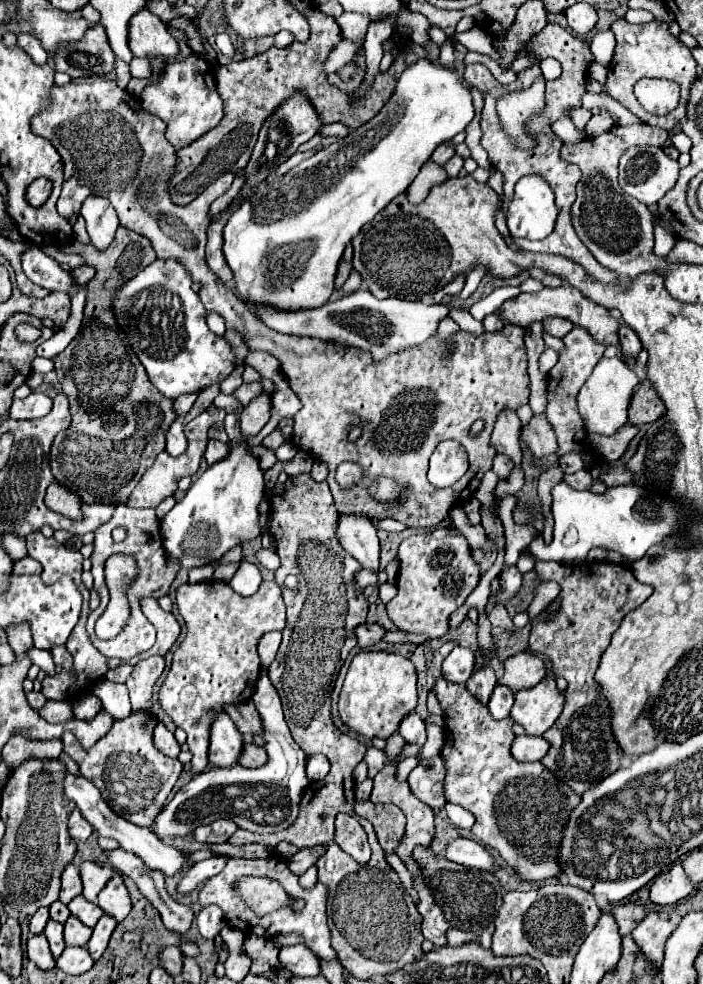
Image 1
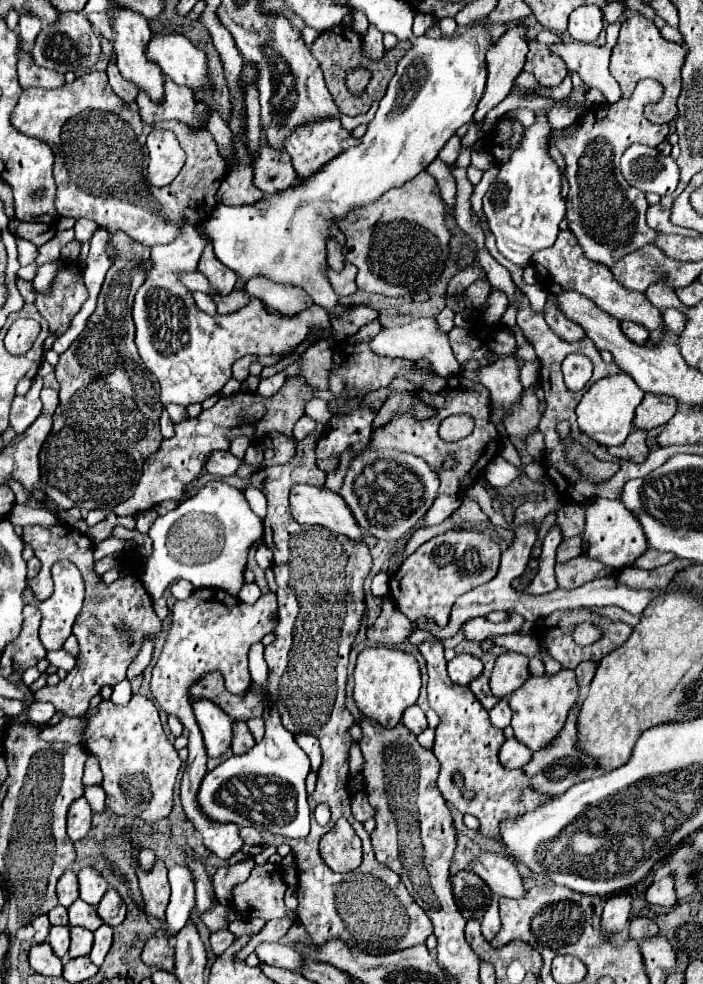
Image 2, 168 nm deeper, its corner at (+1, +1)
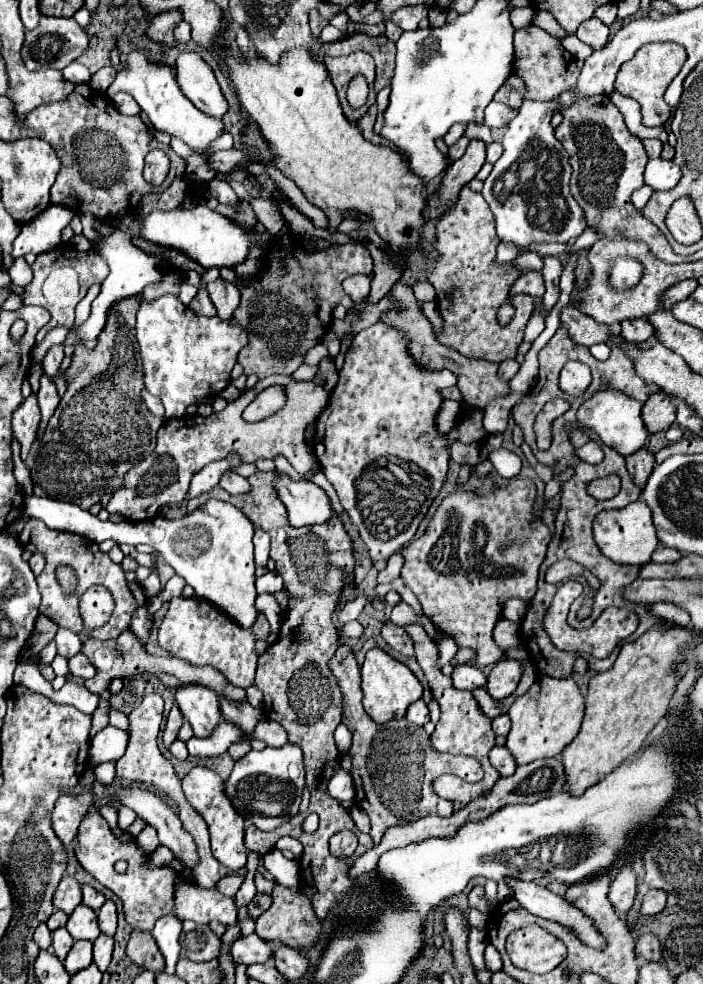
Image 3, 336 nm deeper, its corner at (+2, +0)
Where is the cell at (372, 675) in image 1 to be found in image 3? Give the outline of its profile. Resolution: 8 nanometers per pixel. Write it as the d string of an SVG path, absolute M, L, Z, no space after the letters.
M372 648L366 652L366 660L362 664L362 692L364 692L364 710L378 722L386 724L390 720L400 720L406 714L406 708L422 698L422 684L410 672L408 666L394 660L380 648Z

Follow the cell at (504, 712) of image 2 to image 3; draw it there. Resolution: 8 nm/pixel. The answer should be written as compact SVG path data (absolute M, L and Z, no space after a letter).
M500 714L492 720L492 730L494 734L508 734L510 732L510 716L508 714Z

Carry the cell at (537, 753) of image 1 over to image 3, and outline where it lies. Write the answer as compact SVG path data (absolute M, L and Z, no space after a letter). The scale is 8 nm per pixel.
M494 746L490 752L490 762L502 776L512 776L514 770L518 768L516 758L510 754L506 746Z

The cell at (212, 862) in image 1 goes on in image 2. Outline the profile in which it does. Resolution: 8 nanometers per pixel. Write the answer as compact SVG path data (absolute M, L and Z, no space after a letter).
M175 865L169 869L169 885L171 885L171 901L165 911L165 921L159 921L155 917L147 919L167 939L175 939L175 935L189 921L189 913L195 905L195 887L189 869L185 869L183 865Z

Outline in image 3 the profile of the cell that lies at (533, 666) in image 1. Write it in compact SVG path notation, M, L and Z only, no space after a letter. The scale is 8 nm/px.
M504 658L504 660L496 662L492 672L488 674L486 690L494 700L502 700L516 690L520 676L522 676L522 664L518 660Z

